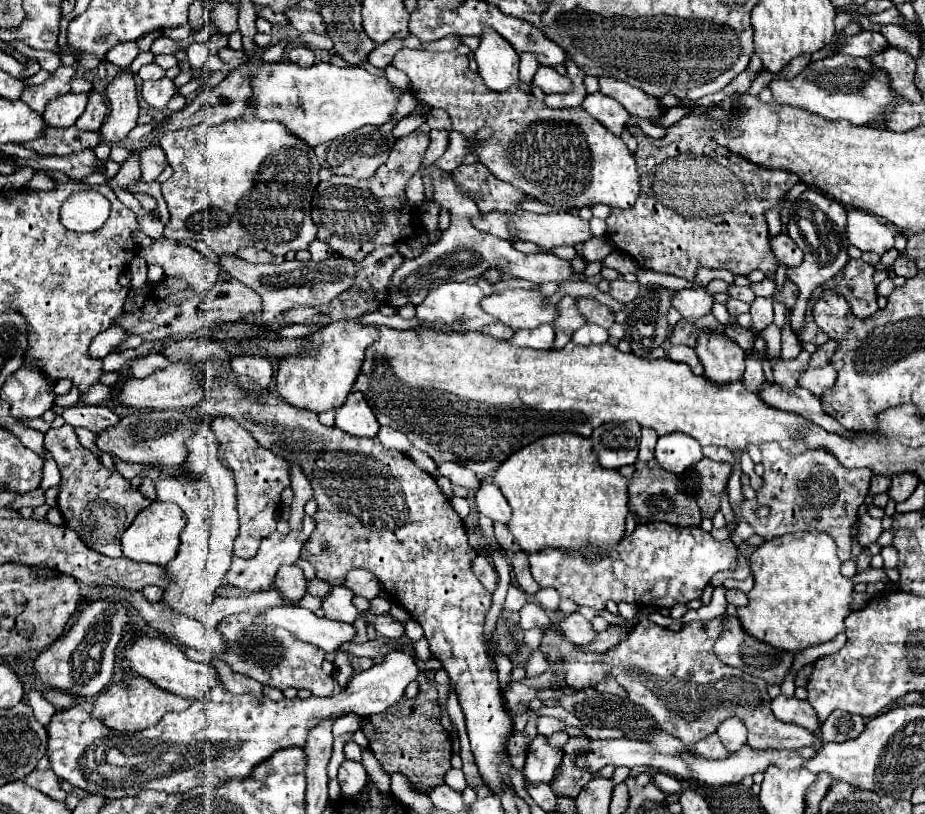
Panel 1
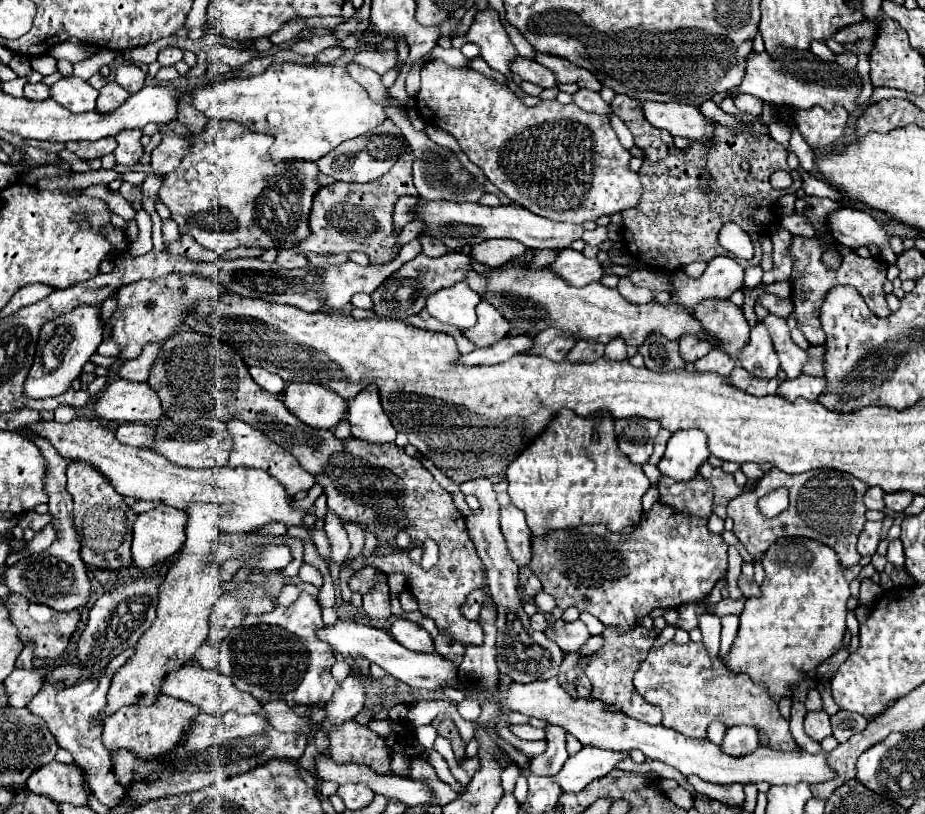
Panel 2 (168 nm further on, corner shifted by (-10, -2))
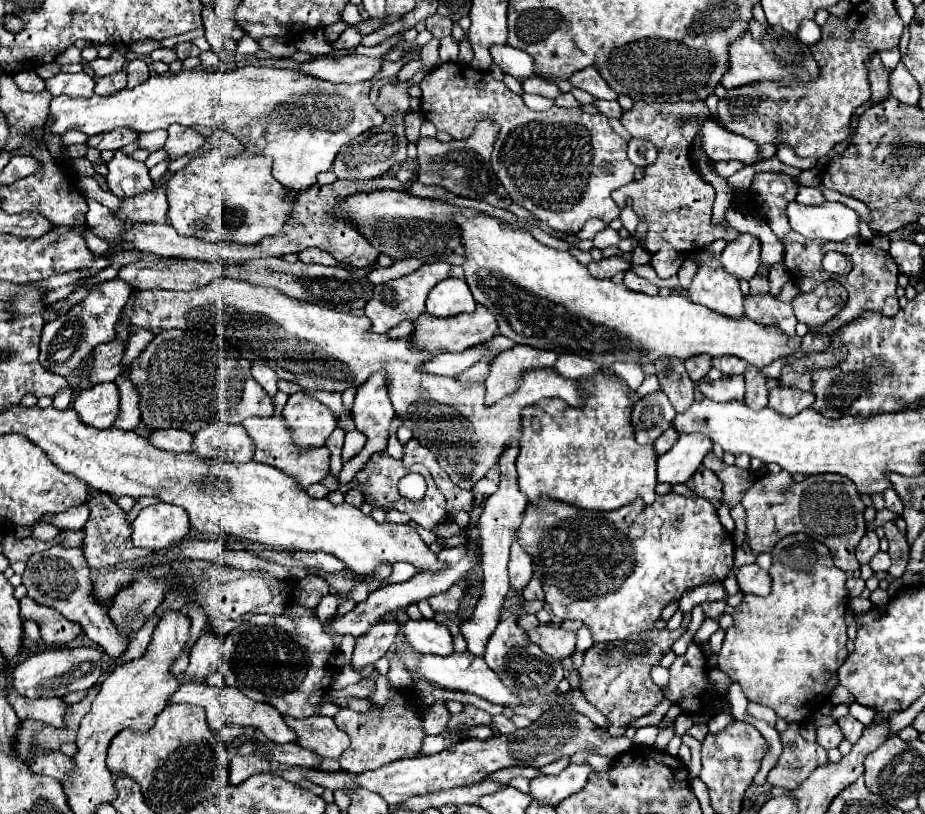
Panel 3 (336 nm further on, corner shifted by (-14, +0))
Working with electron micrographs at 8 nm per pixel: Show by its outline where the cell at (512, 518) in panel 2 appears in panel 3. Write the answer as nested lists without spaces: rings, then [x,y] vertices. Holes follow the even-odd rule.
[[[515,542],[511,546],[511,560],[509,560],[509,584],[511,590],[519,592],[527,586],[527,582],[533,576],[533,566],[531,566],[531,558],[523,552],[523,548]]]

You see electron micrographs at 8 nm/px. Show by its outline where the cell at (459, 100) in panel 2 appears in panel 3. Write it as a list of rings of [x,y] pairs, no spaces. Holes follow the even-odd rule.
[[[455,62],[441,64],[435,70],[427,72],[419,86],[423,90],[421,110],[425,118],[433,122],[437,130],[453,136],[453,140],[471,136],[473,124],[483,118],[499,122],[501,132],[499,140],[495,142],[495,174],[509,192],[511,200],[527,208],[549,228],[577,234],[589,218],[599,218],[607,224],[617,218],[617,204],[613,202],[611,192],[633,182],[635,166],[627,158],[627,142],[611,130],[607,116],[587,114],[579,108],[559,108],[559,106],[553,106],[547,112],[529,110],[523,104],[521,96],[513,94],[503,82],[495,80],[491,74],[477,72],[473,68],[463,68],[459,72],[459,64]]]

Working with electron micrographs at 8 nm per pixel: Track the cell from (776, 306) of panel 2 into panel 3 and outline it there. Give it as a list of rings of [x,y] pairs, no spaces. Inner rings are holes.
[[[825,280],[813,292],[799,294],[791,304],[799,322],[819,328],[847,304],[847,290],[837,280]]]

